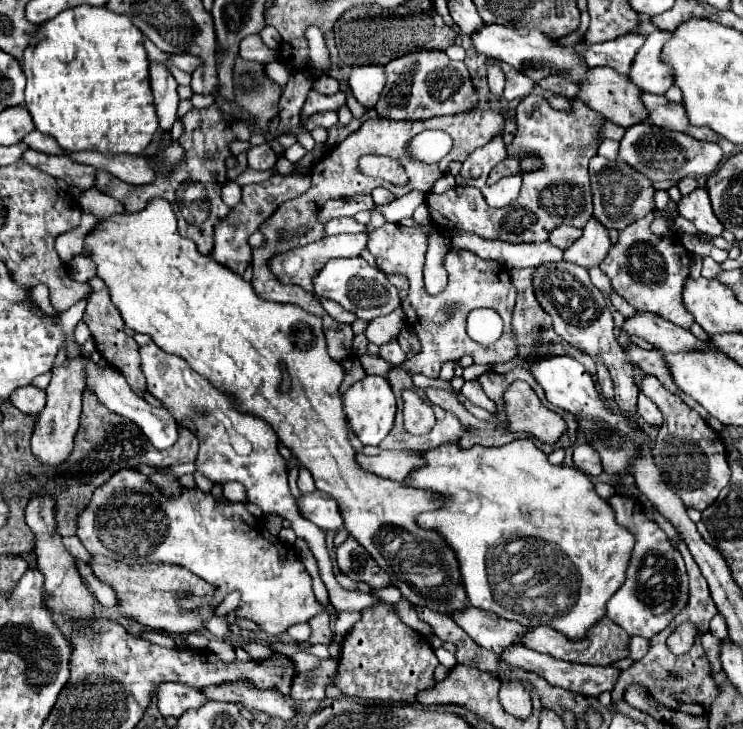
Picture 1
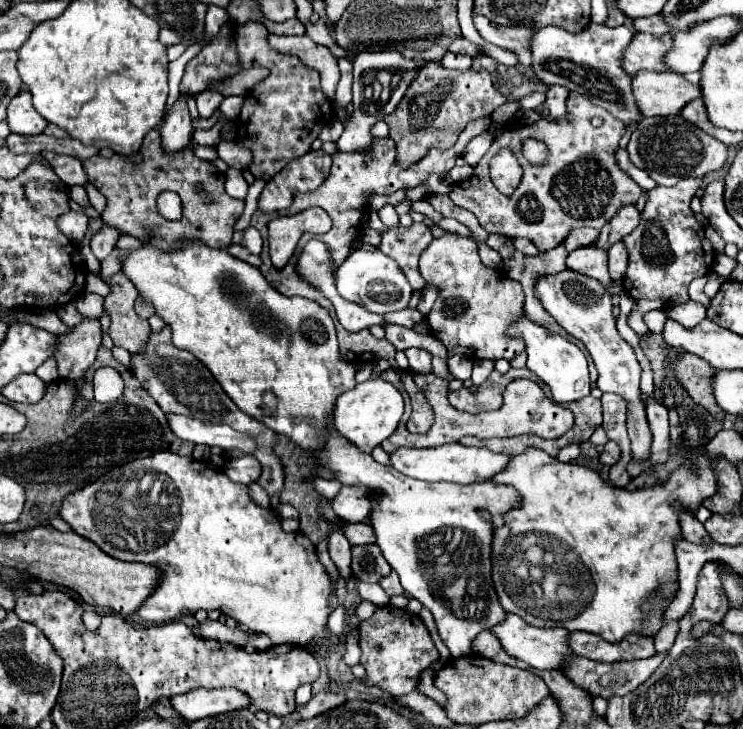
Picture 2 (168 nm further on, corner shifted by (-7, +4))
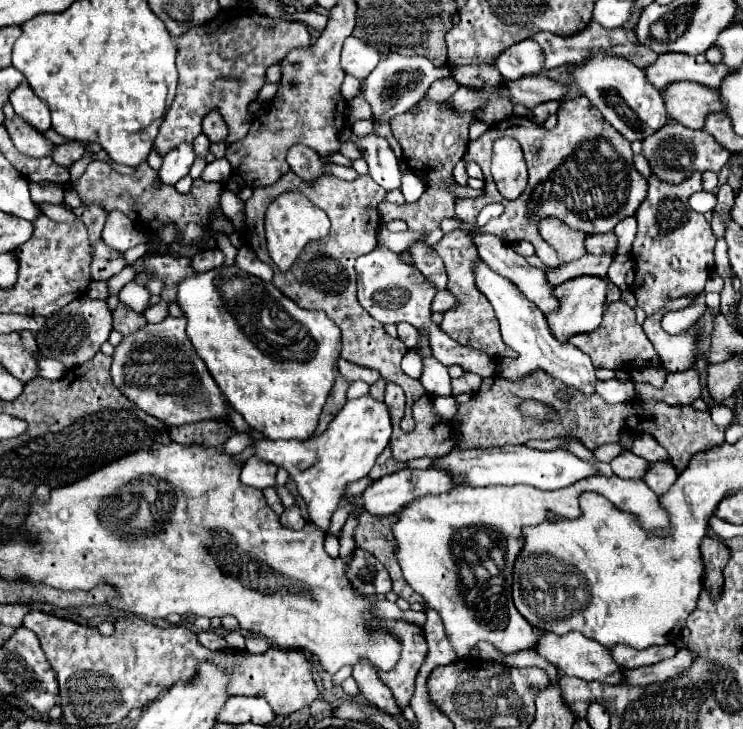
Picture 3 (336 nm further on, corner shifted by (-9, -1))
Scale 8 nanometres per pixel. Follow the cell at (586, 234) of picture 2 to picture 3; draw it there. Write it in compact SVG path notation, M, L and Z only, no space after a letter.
M613 232L607 234L591 234L585 238L585 248L589 254L615 254L617 238Z

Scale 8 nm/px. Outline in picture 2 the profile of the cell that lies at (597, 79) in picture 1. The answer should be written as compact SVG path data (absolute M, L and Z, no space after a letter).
M639 71L633 75L633 95L645 117L679 115L685 103L701 97L701 87L671 71Z

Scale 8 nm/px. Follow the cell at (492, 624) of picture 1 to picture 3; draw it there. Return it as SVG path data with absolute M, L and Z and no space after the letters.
M537 630L537 644L533 646L533 650L539 656L543 656L547 662L551 662L561 674L577 676L583 680L599 680L605 684L619 684L621 682L623 668L611 660L609 650L595 640L583 638L579 632L569 632L563 636L557 636L557 634L547 632L547 630Z

